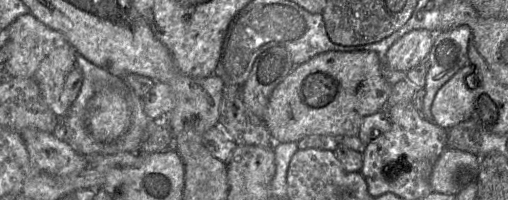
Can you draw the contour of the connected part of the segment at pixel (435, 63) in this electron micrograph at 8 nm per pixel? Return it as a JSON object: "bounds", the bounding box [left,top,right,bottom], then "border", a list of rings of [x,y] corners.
{"bounds":[423,25,472,121],"border":[[[466,25],[434,34],[433,44],[425,61],[427,72],[423,99],[425,119],[432,121],[431,106],[438,90],[461,68],[469,65],[468,47],[472,30]]]}

